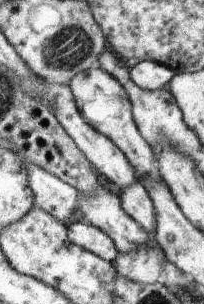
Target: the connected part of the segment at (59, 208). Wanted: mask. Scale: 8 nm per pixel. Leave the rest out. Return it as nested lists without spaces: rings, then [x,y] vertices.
[[[23,157],[21,159],[28,167],[28,182],[35,194],[35,207],[53,214],[53,217],[65,225],[73,223],[72,219],[76,216],[76,209],[79,208],[77,205],[79,191],[61,181],[61,178],[30,164]]]

